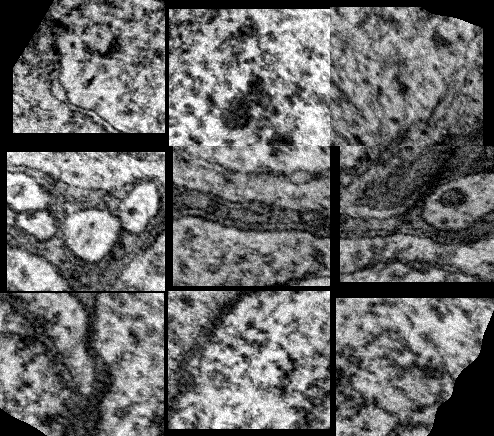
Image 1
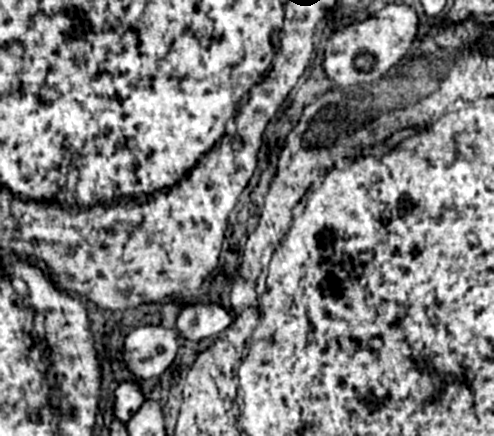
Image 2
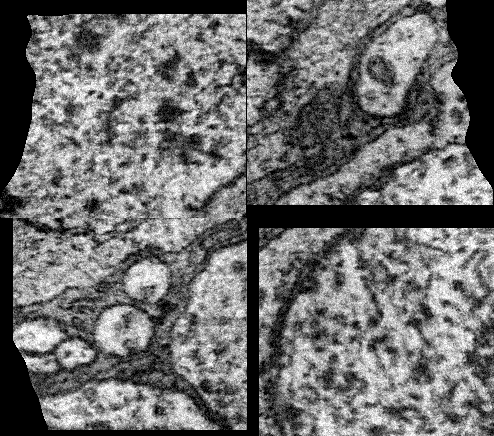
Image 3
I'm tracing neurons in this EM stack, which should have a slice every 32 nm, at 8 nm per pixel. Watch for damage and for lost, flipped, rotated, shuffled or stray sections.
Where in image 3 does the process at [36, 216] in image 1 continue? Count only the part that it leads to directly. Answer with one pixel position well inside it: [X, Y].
[73, 353]

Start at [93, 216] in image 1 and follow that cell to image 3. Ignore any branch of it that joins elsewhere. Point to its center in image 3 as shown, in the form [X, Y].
[127, 325]

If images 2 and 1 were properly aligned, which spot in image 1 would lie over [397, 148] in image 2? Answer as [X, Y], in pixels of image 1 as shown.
[378, 138]

